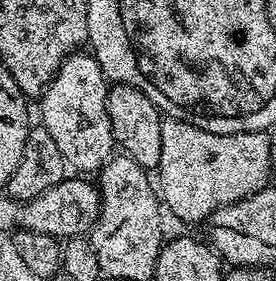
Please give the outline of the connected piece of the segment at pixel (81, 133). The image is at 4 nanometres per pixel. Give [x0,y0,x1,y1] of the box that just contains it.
[40,51,116,175]

